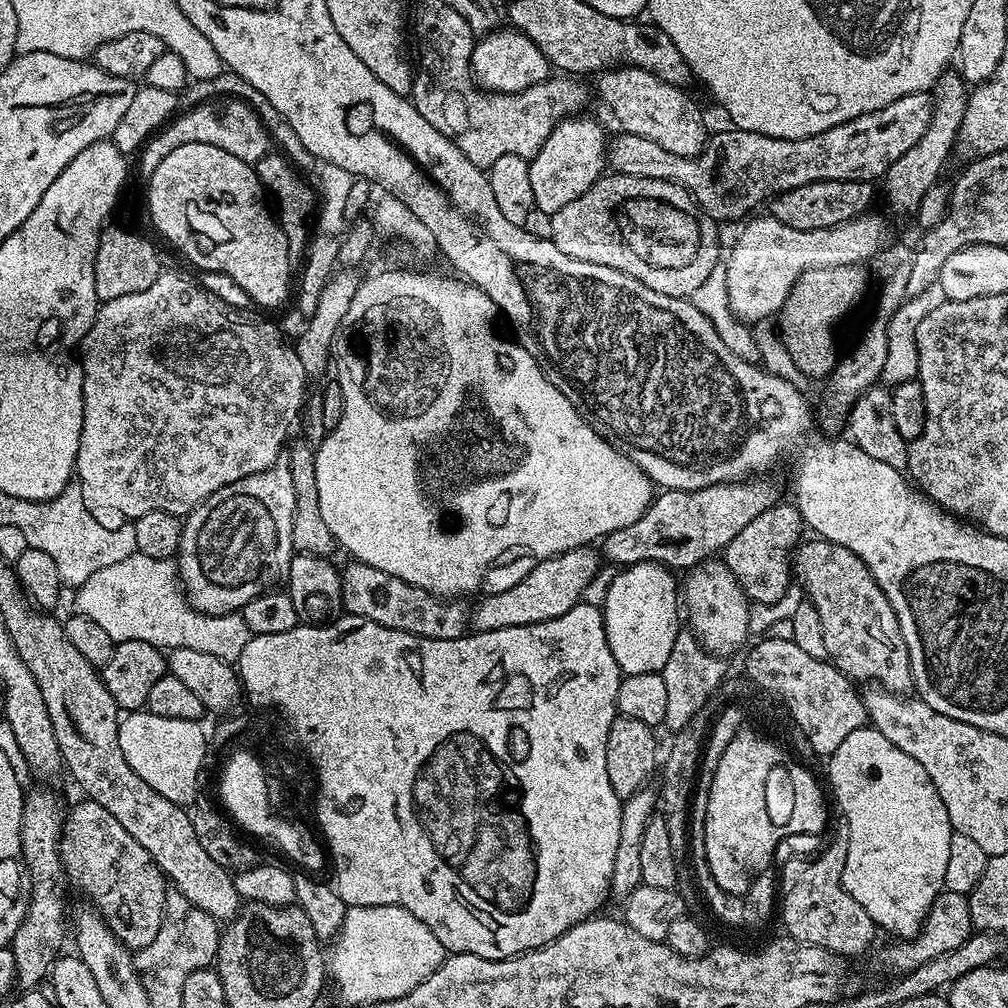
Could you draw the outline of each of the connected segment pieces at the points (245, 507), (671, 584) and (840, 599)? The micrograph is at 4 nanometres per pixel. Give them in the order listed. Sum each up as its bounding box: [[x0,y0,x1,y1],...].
[[178,460,294,616],[602,560,682,676],[794,538,914,694]]

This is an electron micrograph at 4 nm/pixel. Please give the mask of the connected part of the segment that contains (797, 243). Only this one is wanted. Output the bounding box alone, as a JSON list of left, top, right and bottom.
[727,214,820,326]

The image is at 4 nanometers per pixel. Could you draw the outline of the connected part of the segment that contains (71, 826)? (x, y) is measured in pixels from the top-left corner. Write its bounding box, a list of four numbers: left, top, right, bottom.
[60,798,166,950]

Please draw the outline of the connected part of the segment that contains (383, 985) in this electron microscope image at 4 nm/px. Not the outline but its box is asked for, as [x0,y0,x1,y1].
[330,906,446,1006]

